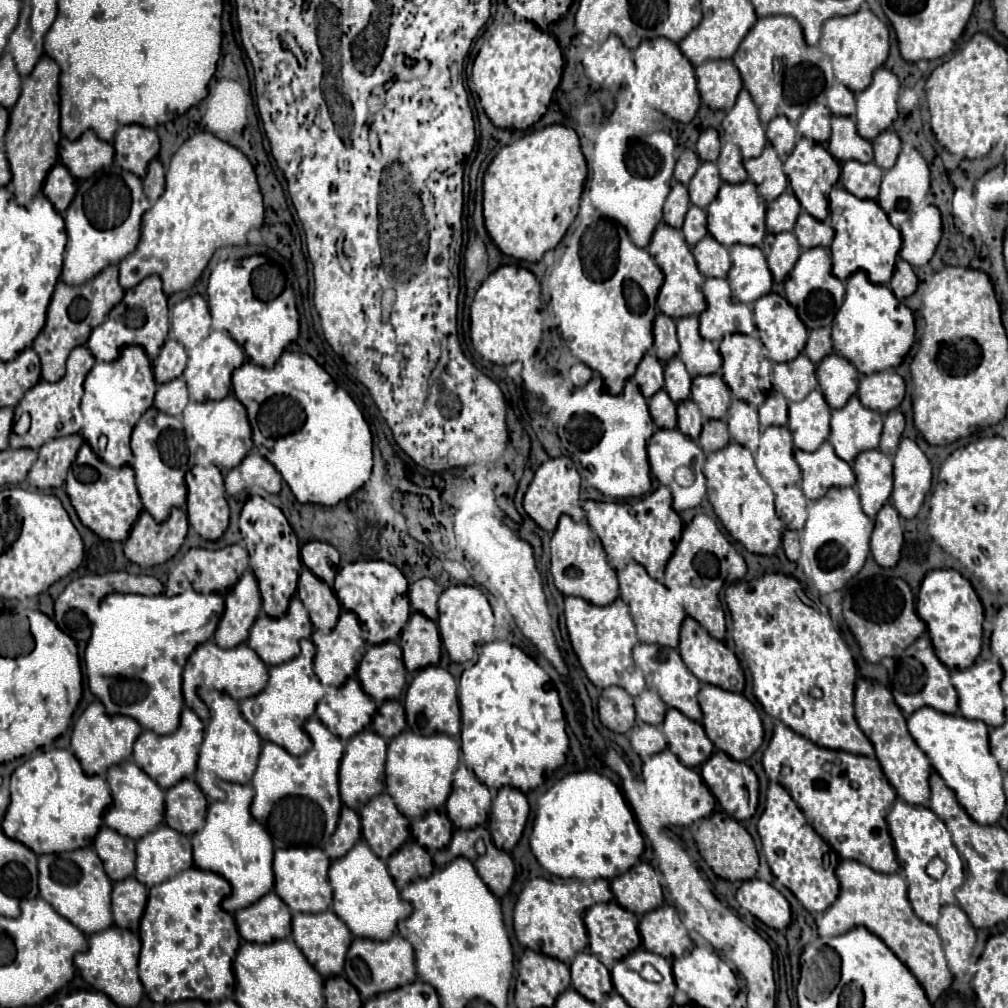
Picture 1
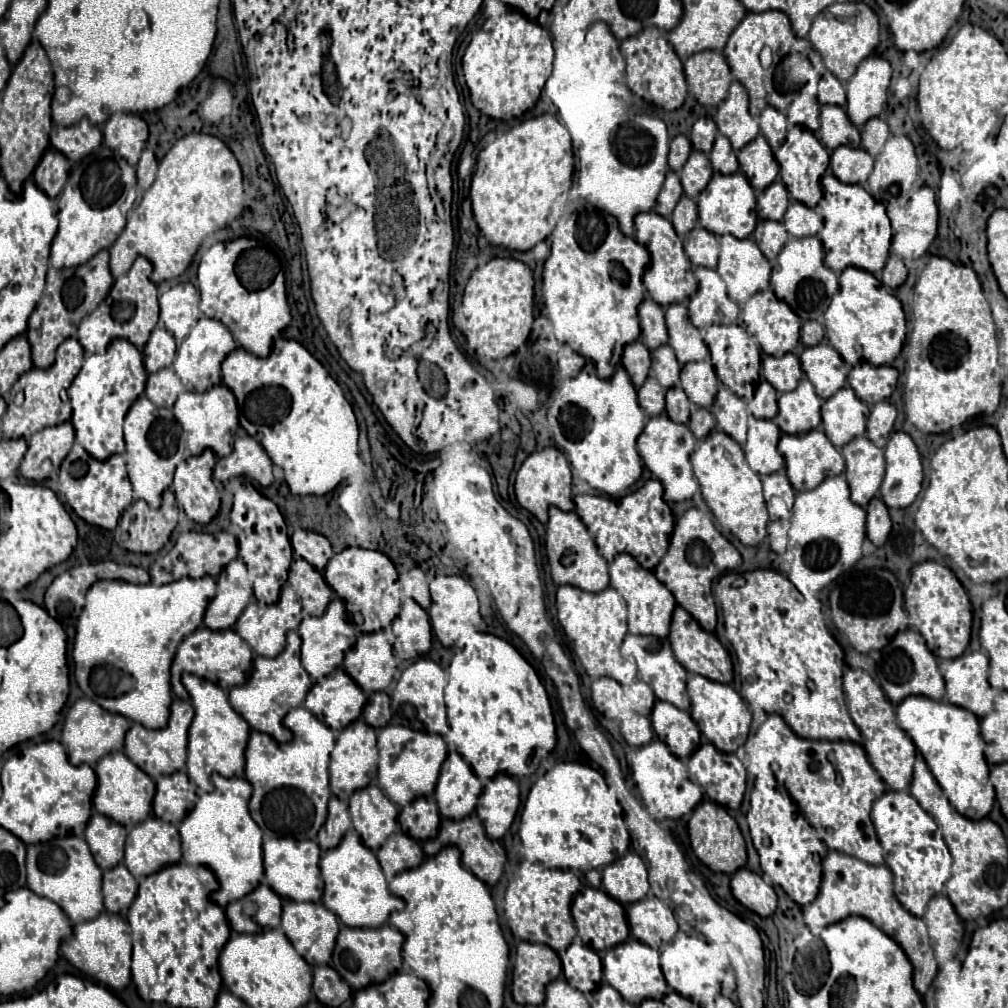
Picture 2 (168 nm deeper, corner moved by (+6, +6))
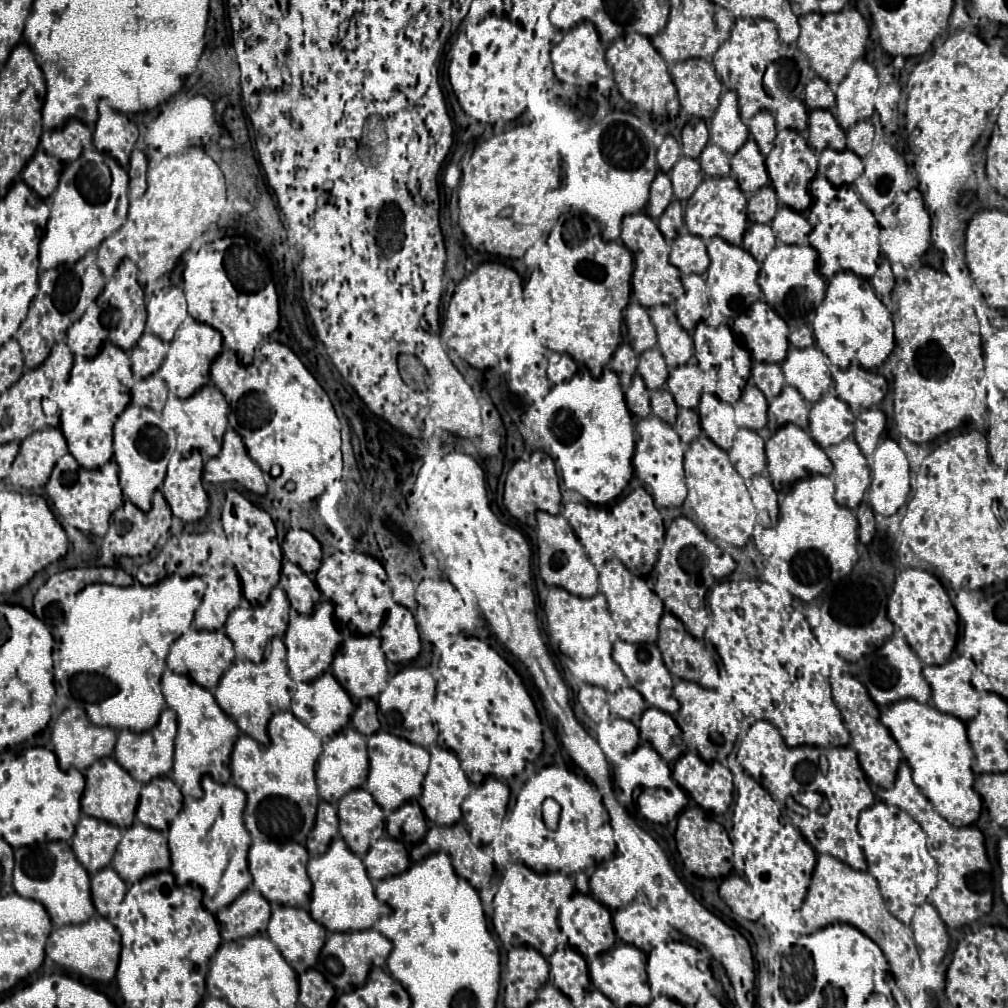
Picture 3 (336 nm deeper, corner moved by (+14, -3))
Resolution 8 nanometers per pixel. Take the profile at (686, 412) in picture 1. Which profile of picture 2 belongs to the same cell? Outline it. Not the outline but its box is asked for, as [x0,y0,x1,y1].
[666,386,690,424]

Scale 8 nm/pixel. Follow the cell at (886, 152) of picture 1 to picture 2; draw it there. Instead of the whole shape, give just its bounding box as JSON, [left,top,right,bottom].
[860,118,890,158]

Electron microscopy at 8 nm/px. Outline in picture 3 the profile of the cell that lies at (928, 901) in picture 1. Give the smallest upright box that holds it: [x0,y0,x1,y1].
[858,801,938,925]

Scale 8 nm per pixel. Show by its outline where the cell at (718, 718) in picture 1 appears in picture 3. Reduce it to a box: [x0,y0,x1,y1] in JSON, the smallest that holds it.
[674,681,740,761]

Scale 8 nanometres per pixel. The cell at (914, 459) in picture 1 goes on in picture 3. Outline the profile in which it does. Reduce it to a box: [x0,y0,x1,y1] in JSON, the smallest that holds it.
[868,437,910,515]

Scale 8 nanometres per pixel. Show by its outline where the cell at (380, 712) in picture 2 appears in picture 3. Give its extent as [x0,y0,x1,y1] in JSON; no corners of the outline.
[352,699,380,737]

